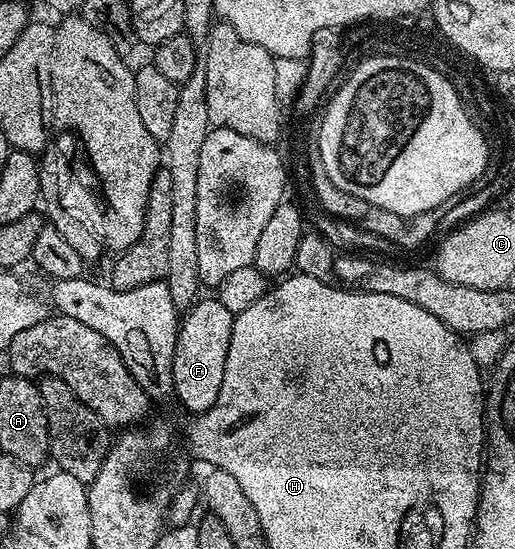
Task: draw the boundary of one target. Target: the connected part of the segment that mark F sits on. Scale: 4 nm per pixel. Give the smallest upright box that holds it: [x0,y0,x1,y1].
[170,298,233,415]

